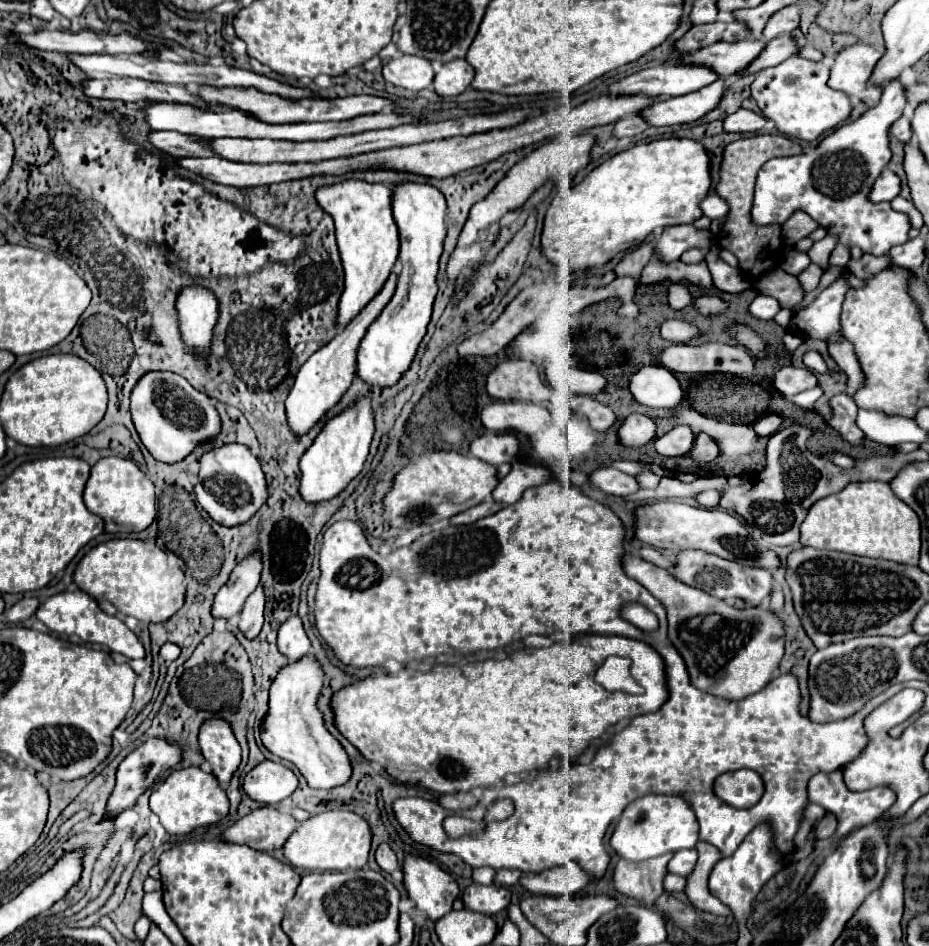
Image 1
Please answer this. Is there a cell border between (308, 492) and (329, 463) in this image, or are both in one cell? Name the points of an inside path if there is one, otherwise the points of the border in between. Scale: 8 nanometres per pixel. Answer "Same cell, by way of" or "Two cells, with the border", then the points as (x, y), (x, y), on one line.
Same cell, by way of (312, 478)

